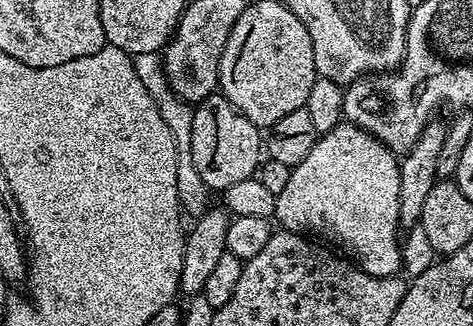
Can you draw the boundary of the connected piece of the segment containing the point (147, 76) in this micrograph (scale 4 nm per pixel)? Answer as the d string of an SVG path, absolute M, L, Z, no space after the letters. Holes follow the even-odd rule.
M160 52L141 53L134 56L135 72L141 77L141 85L149 89L149 97L157 105L165 126L169 133L173 133L173 145L177 145L177 193L179 194L179 206L188 216L198 217L205 214L212 206L213 192L210 187L201 181L201 173L197 173L197 165L193 165L193 107L192 104L184 102L177 97L168 85L164 77L163 57ZM188 211L188 212L187 212Z

